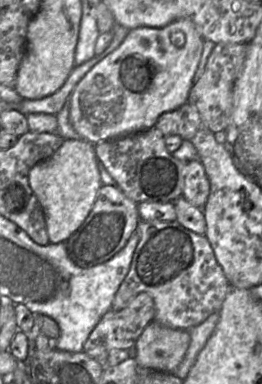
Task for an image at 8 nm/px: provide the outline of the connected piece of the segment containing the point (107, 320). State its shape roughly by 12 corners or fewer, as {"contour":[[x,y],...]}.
{"contour":[[139,293],[110,309],[83,351],[105,365],[112,350],[132,351],[154,319],[152,297]]}

